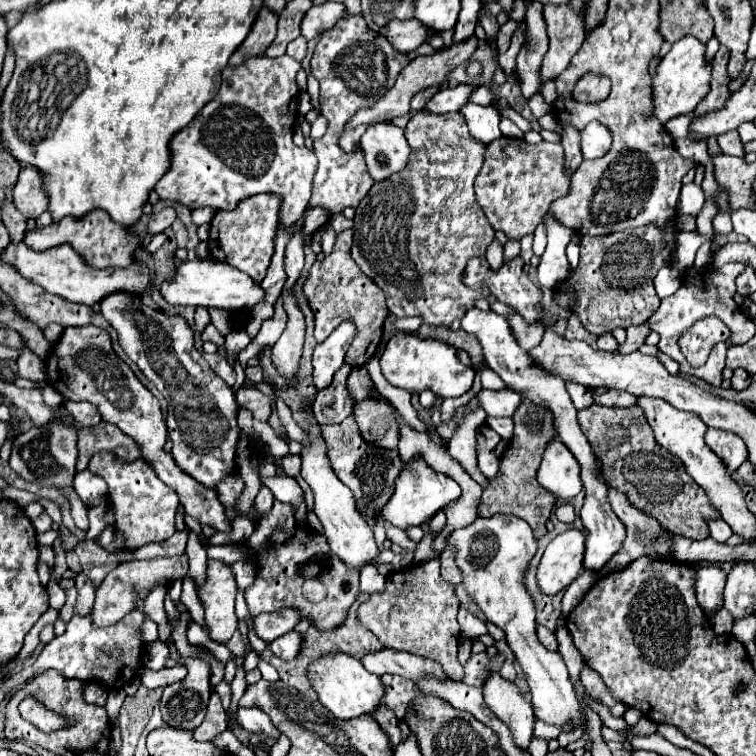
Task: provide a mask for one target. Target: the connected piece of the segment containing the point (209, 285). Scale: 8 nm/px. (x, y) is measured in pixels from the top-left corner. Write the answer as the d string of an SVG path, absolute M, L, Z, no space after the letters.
M213 261L181 263L175 269L175 277L163 279L157 287L161 297L171 305L205 305L205 307L219 307L225 311L237 311L237 309L251 309L255 303L263 299L263 289L255 285L249 275L227 263L213 263Z

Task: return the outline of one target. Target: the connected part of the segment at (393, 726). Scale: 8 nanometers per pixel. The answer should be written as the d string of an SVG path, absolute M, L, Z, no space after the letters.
M381 703L381 705L379 705L379 711L375 711L373 717L375 717L375 721L383 727L383 731L389 735L393 747L397 747L399 741L401 741L401 731L399 731L399 727L397 727L397 717L395 717L395 713L393 713L385 703Z

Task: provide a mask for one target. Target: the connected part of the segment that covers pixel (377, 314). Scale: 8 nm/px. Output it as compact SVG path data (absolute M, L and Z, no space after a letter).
M341 231L337 235L333 253L327 255L323 261L315 261L303 289L305 297L309 299L309 307L315 313L315 341L323 343L337 325L341 325L343 321L353 321L357 327L357 337L353 339L345 355L345 363L363 367L377 353L383 335L383 321L389 311L383 291L351 259L351 237L353 231Z

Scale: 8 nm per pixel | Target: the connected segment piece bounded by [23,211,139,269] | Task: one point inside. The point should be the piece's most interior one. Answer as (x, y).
(103, 243)

